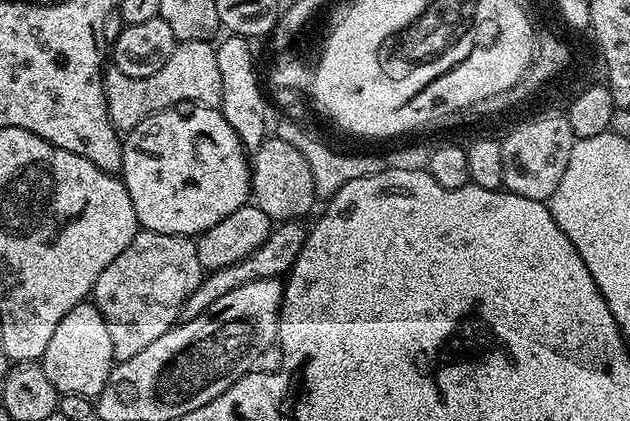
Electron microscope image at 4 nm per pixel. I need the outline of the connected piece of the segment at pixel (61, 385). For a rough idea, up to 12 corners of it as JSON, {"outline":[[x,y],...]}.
{"outline":[[95,303],[74,305],[42,366],[60,395],[95,400],[114,366]]}

